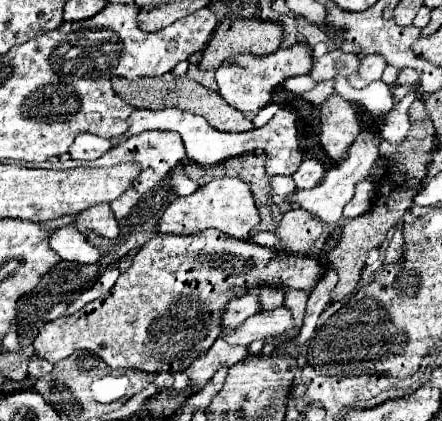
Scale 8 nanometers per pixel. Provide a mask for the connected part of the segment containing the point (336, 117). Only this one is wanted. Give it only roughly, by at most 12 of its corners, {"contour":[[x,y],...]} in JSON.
{"contour":[[339,94],[321,106],[321,144],[337,160],[353,144],[357,114]]}

